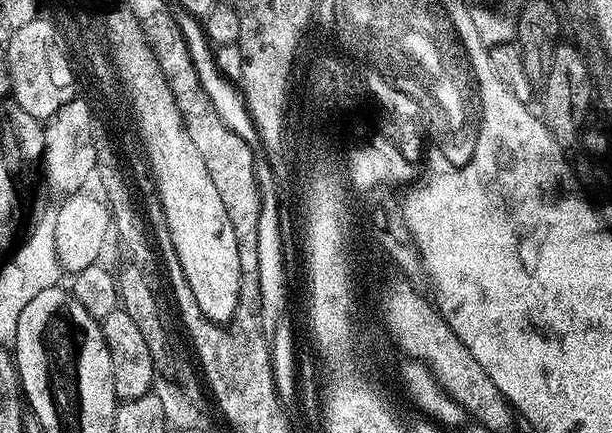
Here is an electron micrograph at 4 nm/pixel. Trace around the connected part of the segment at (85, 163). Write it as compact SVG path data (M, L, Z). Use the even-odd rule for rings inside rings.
M77 95L61 107L43 126L43 156L41 170L47 185L62 199L78 193L95 171L95 140L89 135L89 103L86 96Z

